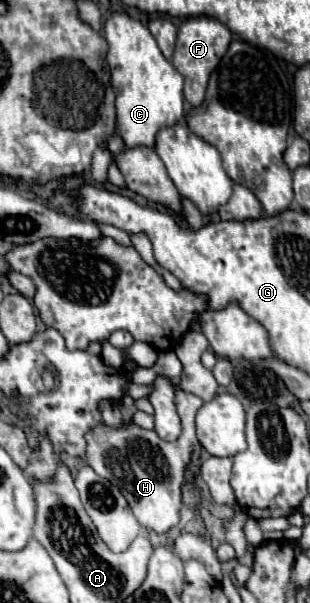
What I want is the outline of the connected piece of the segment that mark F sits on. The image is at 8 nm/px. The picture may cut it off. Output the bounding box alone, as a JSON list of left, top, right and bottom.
[172,16,232,106]

